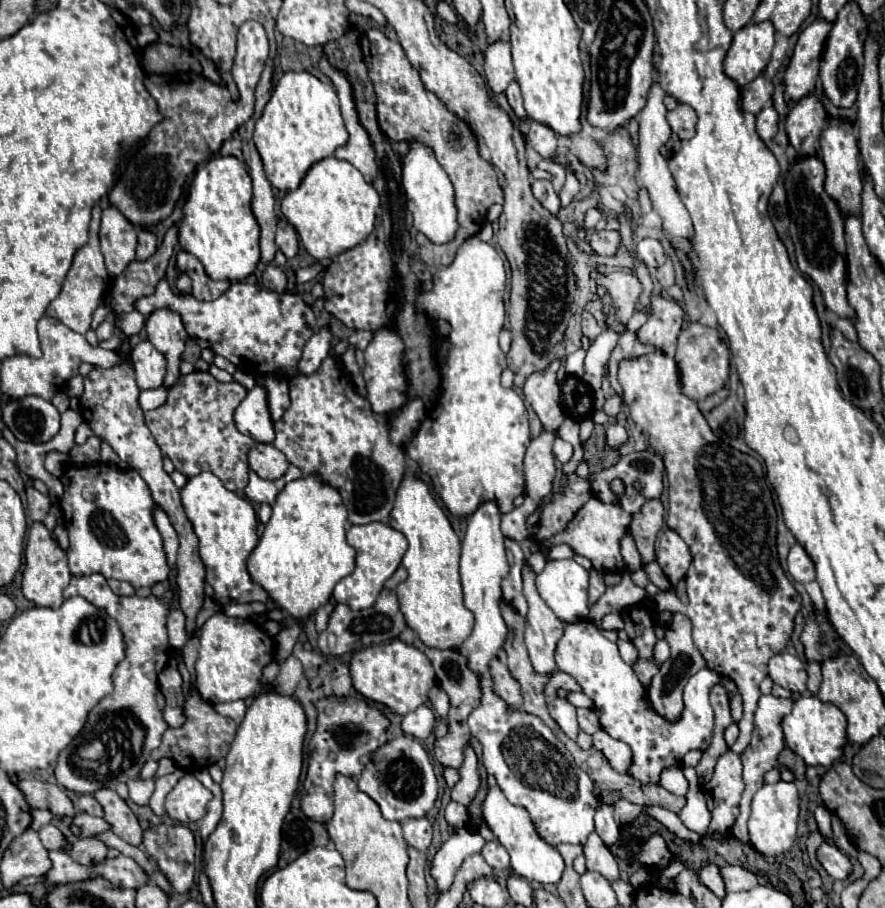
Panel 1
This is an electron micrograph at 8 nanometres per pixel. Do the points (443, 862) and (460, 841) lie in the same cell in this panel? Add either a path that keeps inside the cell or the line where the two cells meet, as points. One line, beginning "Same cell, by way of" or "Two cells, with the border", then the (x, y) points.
Same cell, by way of (452, 853)

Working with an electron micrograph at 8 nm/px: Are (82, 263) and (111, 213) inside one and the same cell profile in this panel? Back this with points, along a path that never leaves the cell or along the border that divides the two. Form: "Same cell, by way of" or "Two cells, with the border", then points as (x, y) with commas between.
Two cells, with the border (103, 206), (99, 240), (100, 249), (104, 256), (104, 263), (111, 280)

